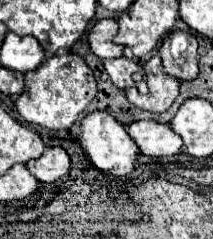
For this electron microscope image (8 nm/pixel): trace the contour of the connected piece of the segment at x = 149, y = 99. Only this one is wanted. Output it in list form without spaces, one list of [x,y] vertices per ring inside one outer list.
[[[151,57],[143,69],[145,69],[149,93],[139,95],[139,91],[135,87],[129,87],[129,89],[125,89],[129,103],[139,109],[145,109],[149,113],[167,111],[173,105],[175,97],[179,95],[179,79],[175,79],[163,71],[161,57]]]

